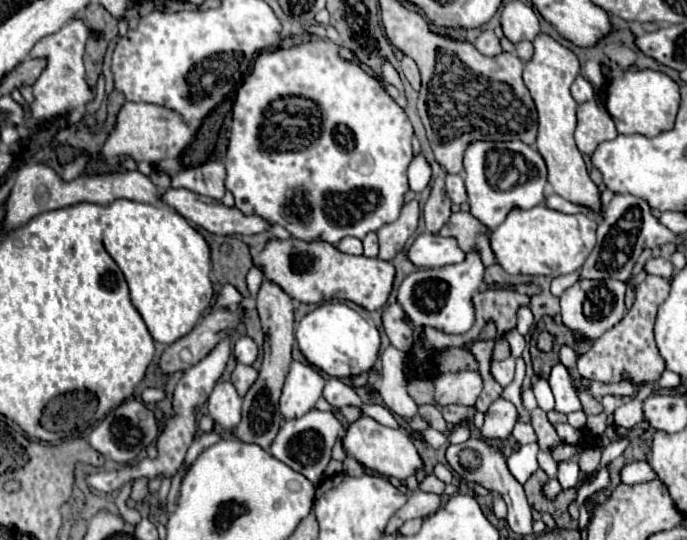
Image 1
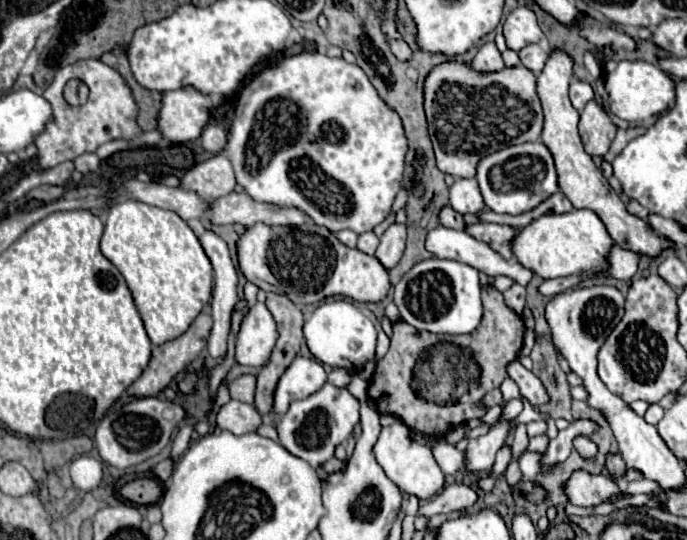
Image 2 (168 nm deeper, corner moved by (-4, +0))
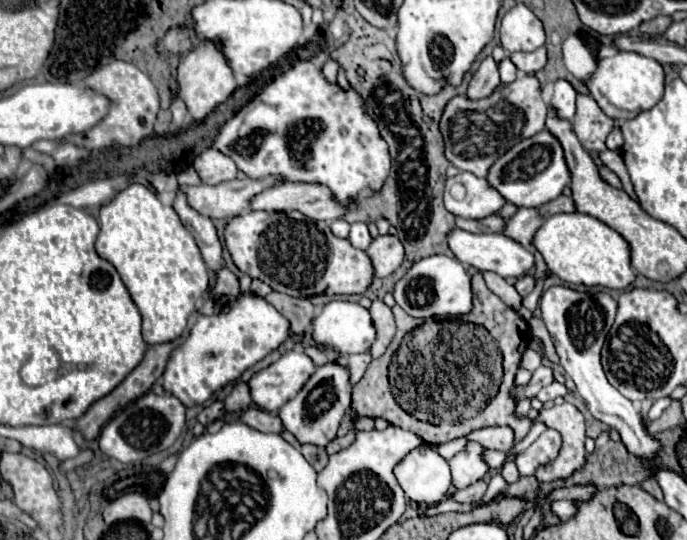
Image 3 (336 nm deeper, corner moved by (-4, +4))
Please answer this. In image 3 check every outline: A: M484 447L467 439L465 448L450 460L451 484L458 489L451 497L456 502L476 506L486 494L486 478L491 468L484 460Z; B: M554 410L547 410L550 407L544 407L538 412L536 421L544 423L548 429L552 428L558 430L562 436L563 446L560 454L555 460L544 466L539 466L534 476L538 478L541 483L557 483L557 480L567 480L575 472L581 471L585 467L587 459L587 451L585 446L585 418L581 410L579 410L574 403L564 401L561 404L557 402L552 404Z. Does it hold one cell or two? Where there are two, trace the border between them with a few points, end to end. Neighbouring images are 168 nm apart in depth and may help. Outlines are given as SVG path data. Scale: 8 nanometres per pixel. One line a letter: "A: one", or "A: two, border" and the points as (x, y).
A: two, border (485, 479), (478, 479), (470, 485), (458, 489)
B: one

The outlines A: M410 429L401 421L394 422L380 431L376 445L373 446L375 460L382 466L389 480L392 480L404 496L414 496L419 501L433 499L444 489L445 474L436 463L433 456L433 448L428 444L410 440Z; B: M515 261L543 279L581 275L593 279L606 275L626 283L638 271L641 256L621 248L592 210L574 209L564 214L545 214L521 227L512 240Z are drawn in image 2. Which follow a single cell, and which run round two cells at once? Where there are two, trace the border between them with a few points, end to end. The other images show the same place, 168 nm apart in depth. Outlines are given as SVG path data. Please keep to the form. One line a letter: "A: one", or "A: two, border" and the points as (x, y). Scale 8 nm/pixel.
A: one
B: two, border (615, 243), (607, 255), (609, 267), (605, 274)

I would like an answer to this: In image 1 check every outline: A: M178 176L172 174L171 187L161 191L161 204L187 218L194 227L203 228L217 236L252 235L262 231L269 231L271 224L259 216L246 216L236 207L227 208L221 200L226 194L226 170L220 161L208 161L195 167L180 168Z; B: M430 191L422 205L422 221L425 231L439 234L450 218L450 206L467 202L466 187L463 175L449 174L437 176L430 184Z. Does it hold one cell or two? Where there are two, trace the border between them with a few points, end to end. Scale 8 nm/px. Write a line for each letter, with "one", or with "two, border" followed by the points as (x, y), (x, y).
A: two, border (171, 187), (185, 187), (220, 201)
B: two, border (444, 175), (445, 193), (453, 202)

